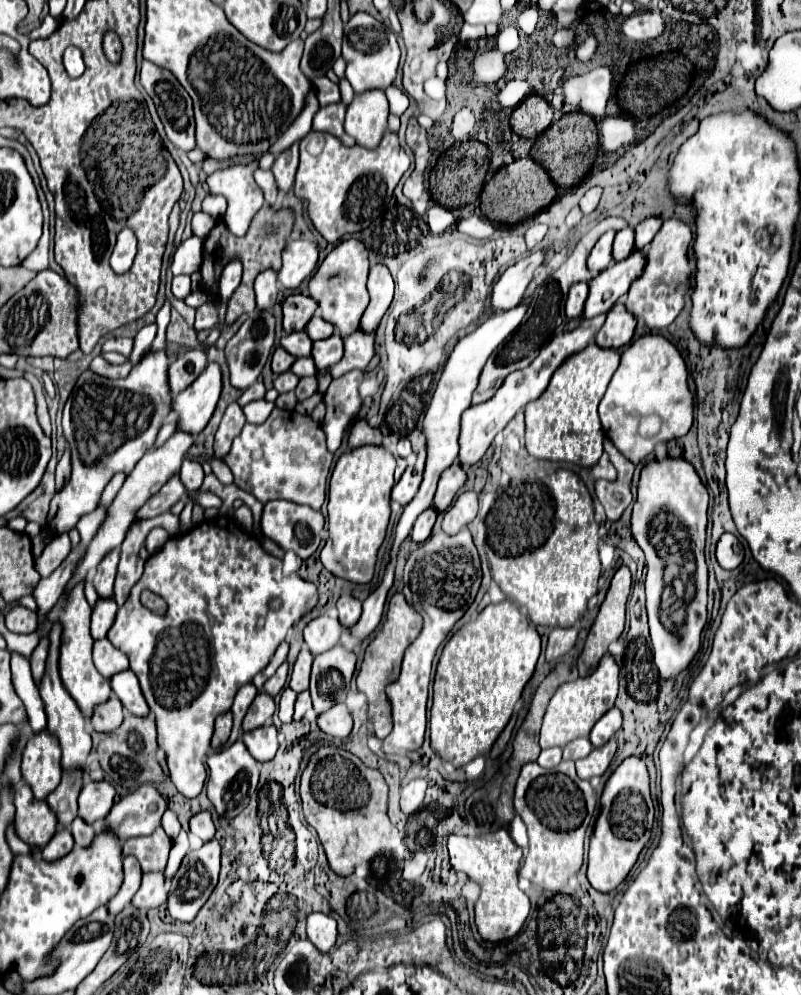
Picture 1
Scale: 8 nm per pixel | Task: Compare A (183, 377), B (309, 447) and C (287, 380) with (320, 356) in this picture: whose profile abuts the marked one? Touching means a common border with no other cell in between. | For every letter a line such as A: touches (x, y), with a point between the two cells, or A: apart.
A: apart
B: apart
C: apart

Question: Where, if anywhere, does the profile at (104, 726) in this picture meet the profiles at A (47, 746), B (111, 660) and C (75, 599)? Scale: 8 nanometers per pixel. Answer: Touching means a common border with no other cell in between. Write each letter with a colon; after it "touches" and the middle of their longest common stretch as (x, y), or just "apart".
A: apart
B: apart
C: touches (99, 705)

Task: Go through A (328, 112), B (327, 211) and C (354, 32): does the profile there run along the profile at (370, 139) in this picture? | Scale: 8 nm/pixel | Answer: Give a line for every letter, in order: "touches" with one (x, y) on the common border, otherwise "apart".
A: touches (345, 129)
B: touches (371, 148)
C: touches (370, 88)

